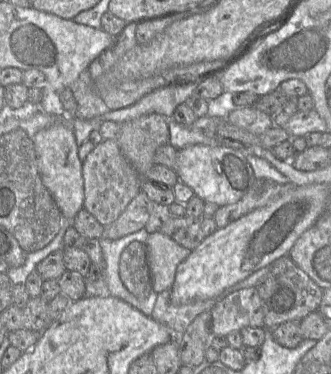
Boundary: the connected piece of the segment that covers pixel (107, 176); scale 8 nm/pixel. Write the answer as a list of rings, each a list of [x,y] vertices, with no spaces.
[[[102,140],[82,162],[83,208],[104,227],[113,223],[141,191],[142,178],[121,153],[116,140]]]

